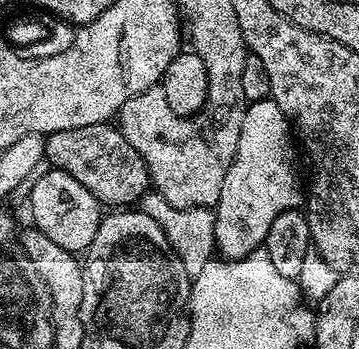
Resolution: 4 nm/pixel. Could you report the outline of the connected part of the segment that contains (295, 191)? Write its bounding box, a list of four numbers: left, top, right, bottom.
[215,98,303,260]

